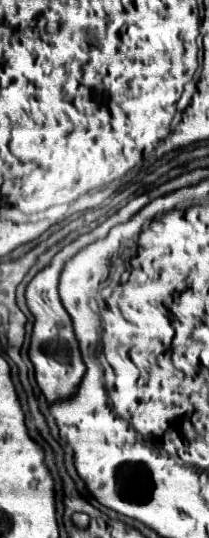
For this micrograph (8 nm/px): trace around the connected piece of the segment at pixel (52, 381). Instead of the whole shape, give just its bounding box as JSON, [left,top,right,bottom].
[24,215,118,401]

